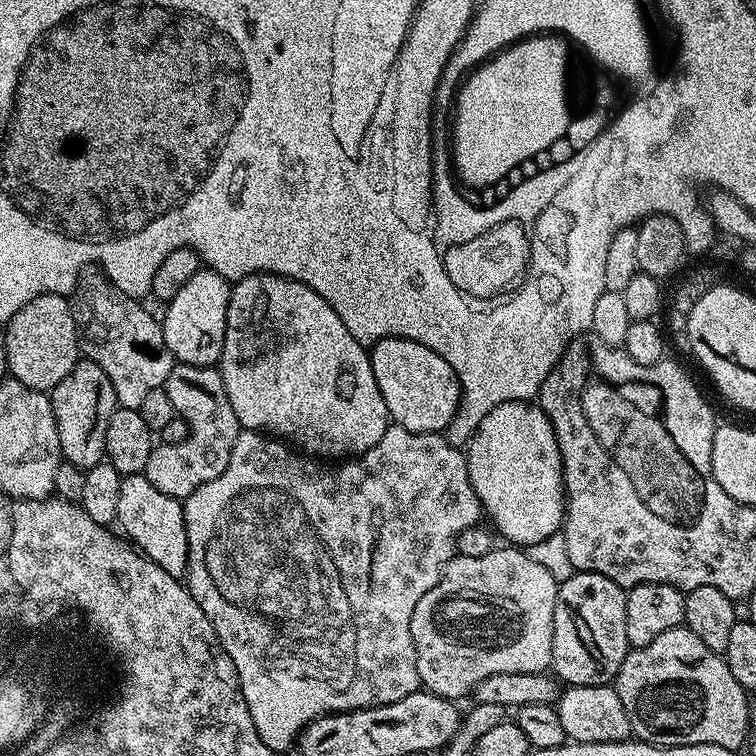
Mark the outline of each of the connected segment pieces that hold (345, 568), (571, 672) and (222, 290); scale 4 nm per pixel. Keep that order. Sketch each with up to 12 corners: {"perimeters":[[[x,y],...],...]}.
{"perimeters":[[[242,430],[183,497],[254,730],[421,691],[482,520],[447,435]],[[573,571],[556,589],[551,671],[611,685],[628,592]],[[201,266],[167,301],[173,361],[219,365],[229,281]]]}

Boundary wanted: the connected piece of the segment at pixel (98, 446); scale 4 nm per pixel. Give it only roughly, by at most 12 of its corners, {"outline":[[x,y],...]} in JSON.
{"outline":[[87,358],[52,388],[61,457],[85,470],[105,459],[118,407]]}

